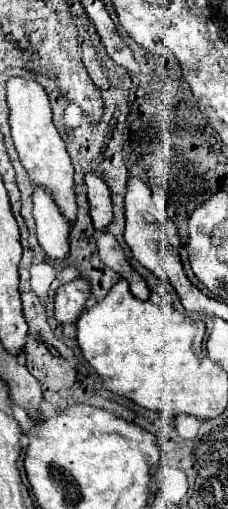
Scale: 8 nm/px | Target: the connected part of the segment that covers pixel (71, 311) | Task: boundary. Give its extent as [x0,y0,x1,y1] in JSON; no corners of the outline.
[55,278,91,324]

